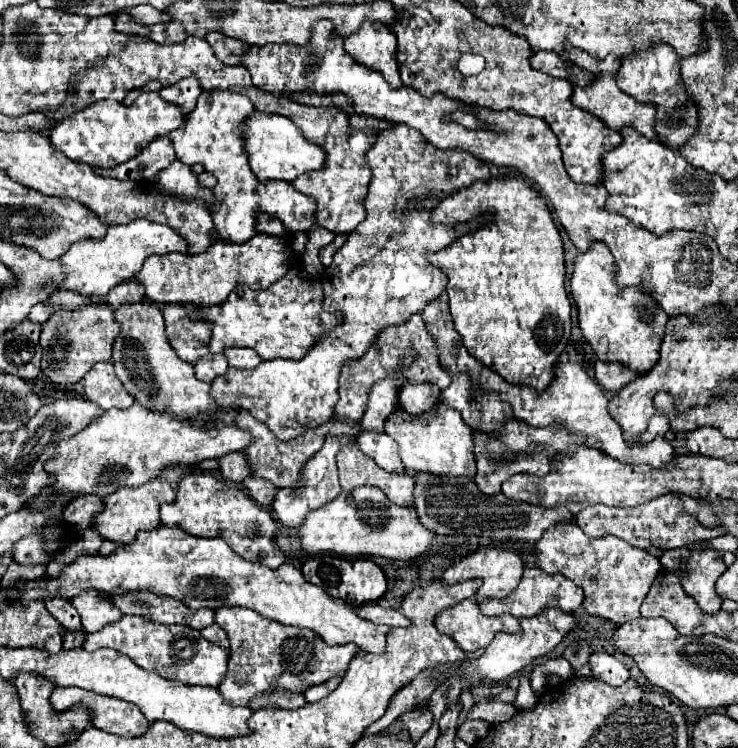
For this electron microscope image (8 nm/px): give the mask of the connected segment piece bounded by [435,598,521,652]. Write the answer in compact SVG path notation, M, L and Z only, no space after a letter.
M471 598L455 604L449 610L443 610L435 618L435 626L441 634L451 636L465 652L487 648L497 632L521 632L521 624L515 616L485 616Z

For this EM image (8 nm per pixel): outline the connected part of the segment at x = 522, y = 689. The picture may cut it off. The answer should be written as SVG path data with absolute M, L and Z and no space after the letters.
M521 676L519 680L521 680L521 686L519 686L517 690L517 697L514 706L516 709L519 709L518 711L533 710L539 699L535 694L533 694L527 676Z

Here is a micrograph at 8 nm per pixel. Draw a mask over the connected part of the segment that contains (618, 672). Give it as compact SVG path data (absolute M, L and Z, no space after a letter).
M595 652L589 658L589 666L593 668L593 676L611 686L621 686L629 678L629 670L611 654Z

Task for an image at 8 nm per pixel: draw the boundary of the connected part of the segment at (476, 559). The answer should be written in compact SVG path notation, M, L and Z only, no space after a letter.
M483 548L483 550L467 556L467 558L463 558L461 562L453 564L451 568L447 568L443 572L443 576L441 576L441 584L443 586L453 586L453 584L459 584L459 582L469 580L469 578L479 578L483 584L481 584L481 588L475 594L477 602L483 602L483 600L503 600L507 594L511 594L519 586L521 574L523 574L523 558L519 554L515 554L511 550Z

